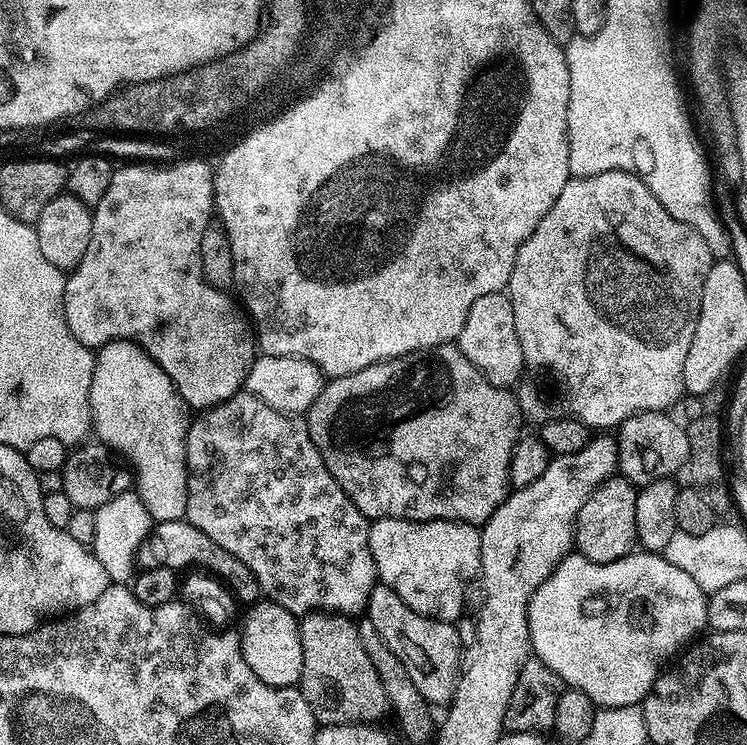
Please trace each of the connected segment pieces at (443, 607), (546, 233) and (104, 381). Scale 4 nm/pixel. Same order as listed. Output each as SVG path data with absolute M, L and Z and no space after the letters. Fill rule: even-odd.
M382 518L381 520L371 521L368 525L368 537L370 538L370 554L374 558L374 566L376 567L376 575L379 583L390 586L390 590L394 590L394 594L398 594L398 598L402 598L402 602L406 606L410 606L410 610L414 610L423 616L429 616L435 620L446 620L456 622L461 619L460 611L464 608L464 587L473 579L477 579L480 571L480 528L474 524L462 524L459 520L399 520L398 518Z
M603 172L569 179L568 184L562 186L562 194L558 194L558 202L550 206L550 214L546 214L546 218L538 222L534 234L530 234L526 242L522 242L518 258L514 258L514 270L508 279L506 291L514 306L514 330L518 330L518 342L522 346L525 365L549 368L564 383L564 392L572 407L571 415L581 420L589 430L612 430L640 412L671 409L672 403L685 395L682 369L686 367L690 342L694 342L694 326L698 326L702 286L713 263L714 258L702 234L678 222L678 218L674 218L670 210L666 210L666 206L662 206L662 202L658 202L658 198L650 194L650 190L635 172Z
M115 340L102 345L95 353L95 358L94 378L90 378L90 410L95 439L107 445L113 453L121 452L129 460L127 463L134 469L135 491L139 493L153 521L170 522L185 519L188 497L186 442L190 412L184 399L177 394L162 366L150 359L130 340Z

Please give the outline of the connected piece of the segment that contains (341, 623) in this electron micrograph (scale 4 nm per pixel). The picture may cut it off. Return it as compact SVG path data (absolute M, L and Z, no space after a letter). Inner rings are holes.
M325 610L309 612L300 620L300 637L302 674L298 687L306 698L317 725L376 722L383 712L389 711L386 690L382 690L382 682L378 678L378 670L374 670L374 662L370 662L370 658L366 658L366 650L362 650L362 638L356 629L356 620L351 615Z

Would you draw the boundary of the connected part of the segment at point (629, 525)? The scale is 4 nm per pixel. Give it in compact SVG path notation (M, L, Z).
M617 474L605 484L596 487L591 498L584 503L576 519L574 548L579 555L590 558L590 562L605 564L629 555L636 544L636 505L637 485Z

